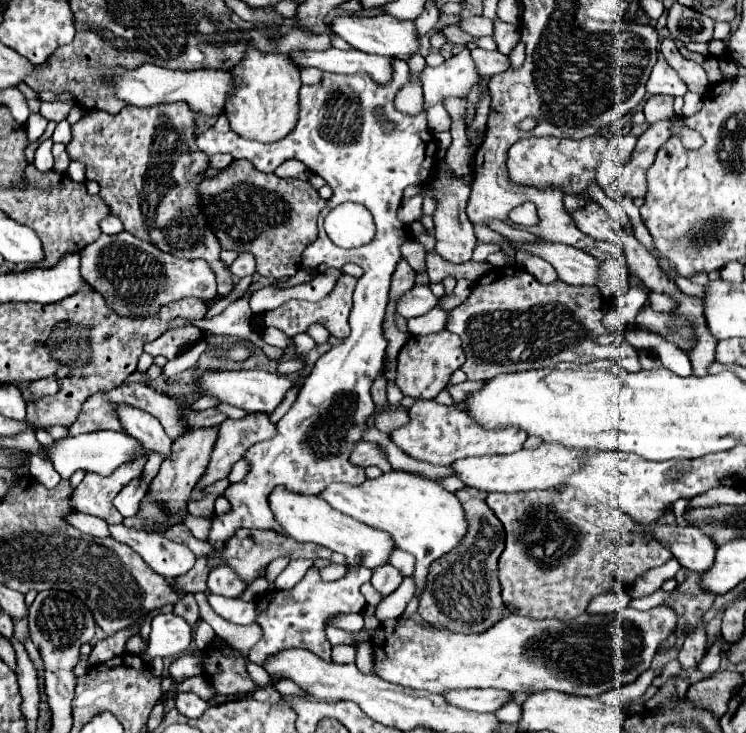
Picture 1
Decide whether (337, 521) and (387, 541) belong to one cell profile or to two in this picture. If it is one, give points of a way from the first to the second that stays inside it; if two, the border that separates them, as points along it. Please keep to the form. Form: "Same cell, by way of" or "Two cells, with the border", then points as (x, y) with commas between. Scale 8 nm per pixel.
Same cell, by way of (362, 542)

